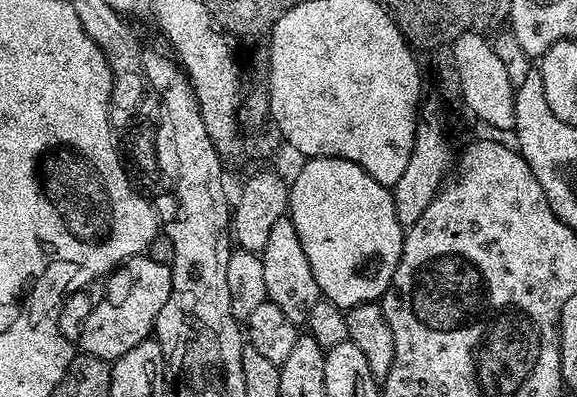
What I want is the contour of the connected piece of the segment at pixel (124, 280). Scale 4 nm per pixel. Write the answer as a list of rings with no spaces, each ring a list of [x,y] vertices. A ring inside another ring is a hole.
[[[149,255],[131,257],[108,274],[104,285],[104,298],[96,305],[93,313],[84,317],[80,325],[79,348],[106,362],[117,361],[130,347],[149,340],[153,336],[158,311],[170,299],[172,271],[167,264],[155,261]]]

